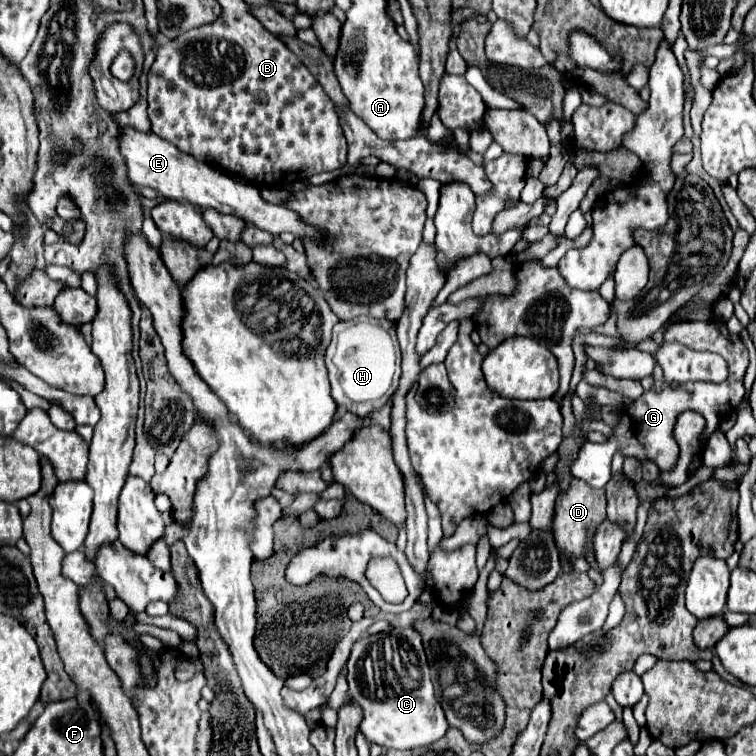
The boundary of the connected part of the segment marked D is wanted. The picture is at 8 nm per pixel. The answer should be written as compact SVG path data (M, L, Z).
M572 479L568 491L556 499L554 537L564 555L584 555L586 547L592 547L592 533L606 519L606 495L604 489L594 489L580 479Z

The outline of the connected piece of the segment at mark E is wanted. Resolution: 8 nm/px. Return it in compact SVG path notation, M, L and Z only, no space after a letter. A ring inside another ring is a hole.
M122 127L120 137L118 137L118 147L120 147L120 153L126 159L128 179L138 187L152 187L166 199L176 199L176 201L184 199L184 201L190 201L190 203L194 203L202 209L212 207L220 213L238 215L246 221L252 221L256 227L260 227L262 231L268 231L272 235L280 235L284 231L290 231L296 237L304 237L304 235L318 237L318 235L322 235L318 229L306 225L298 217L298 213L294 213L286 207L266 203L260 197L258 187L240 185L238 181L234 181L226 173L212 169L208 163L198 161L188 153L182 153L176 145L160 139L152 131L144 133L144 131L138 131L134 127Z

